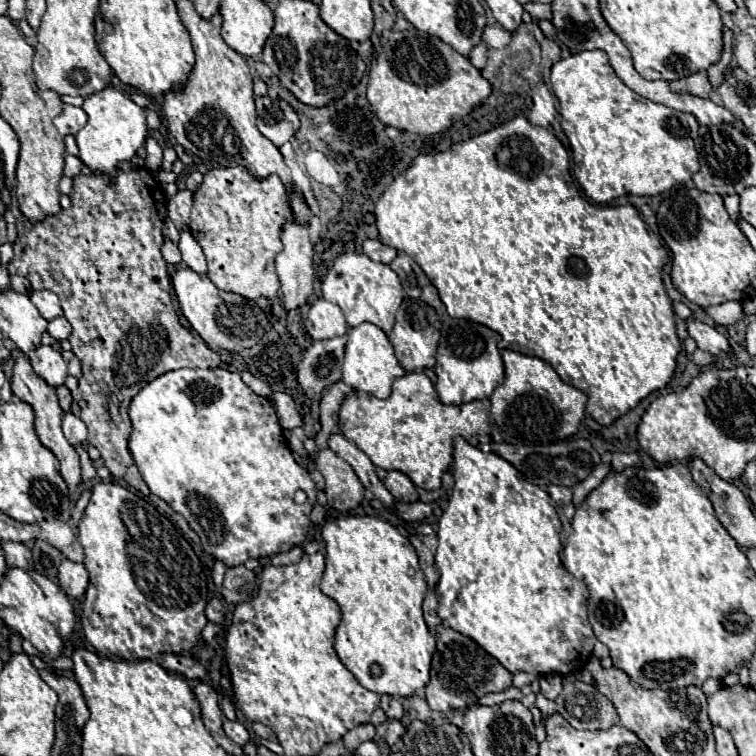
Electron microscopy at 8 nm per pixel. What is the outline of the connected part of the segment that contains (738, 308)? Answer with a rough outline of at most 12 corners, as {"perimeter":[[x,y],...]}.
{"perimeter":[[738,301],[706,307],[706,315],[724,327],[744,317]]}

